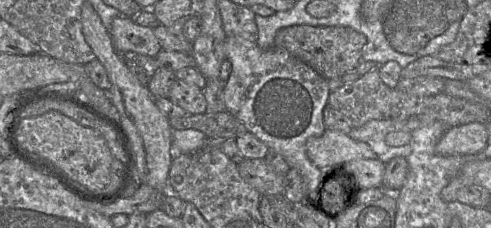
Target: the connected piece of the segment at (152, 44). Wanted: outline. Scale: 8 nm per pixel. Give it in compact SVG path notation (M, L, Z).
M117 17L113 20L110 37L120 54L135 52L155 57L161 50L154 29L136 24L130 17Z

